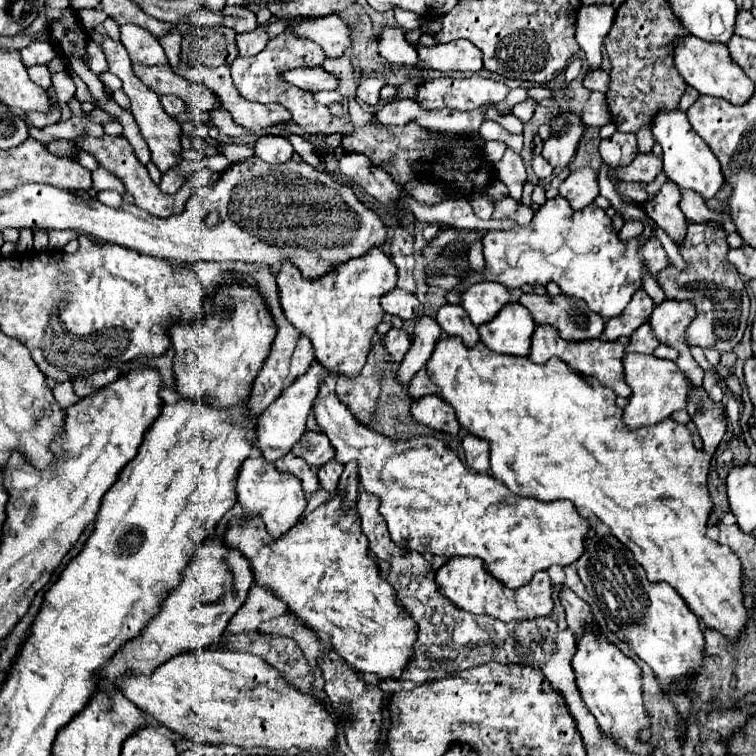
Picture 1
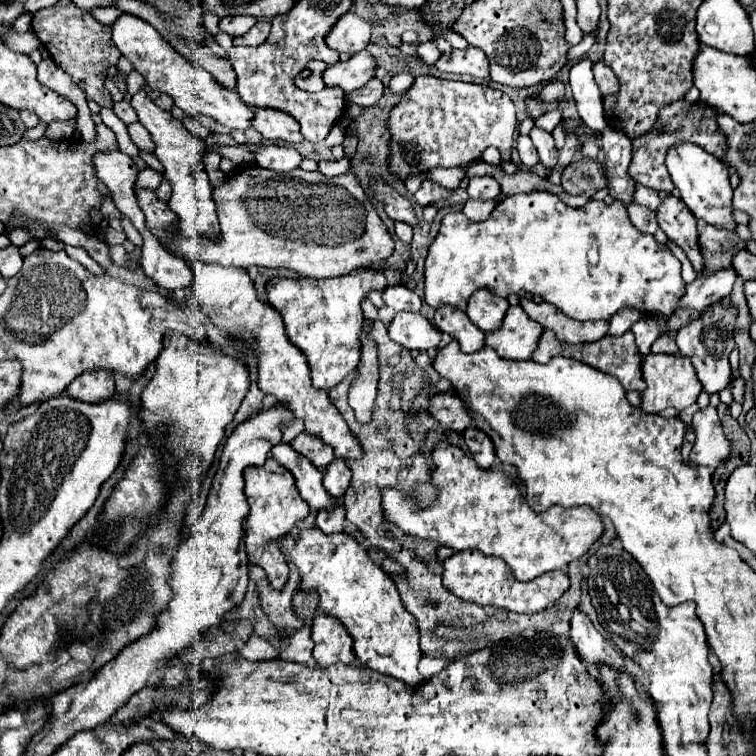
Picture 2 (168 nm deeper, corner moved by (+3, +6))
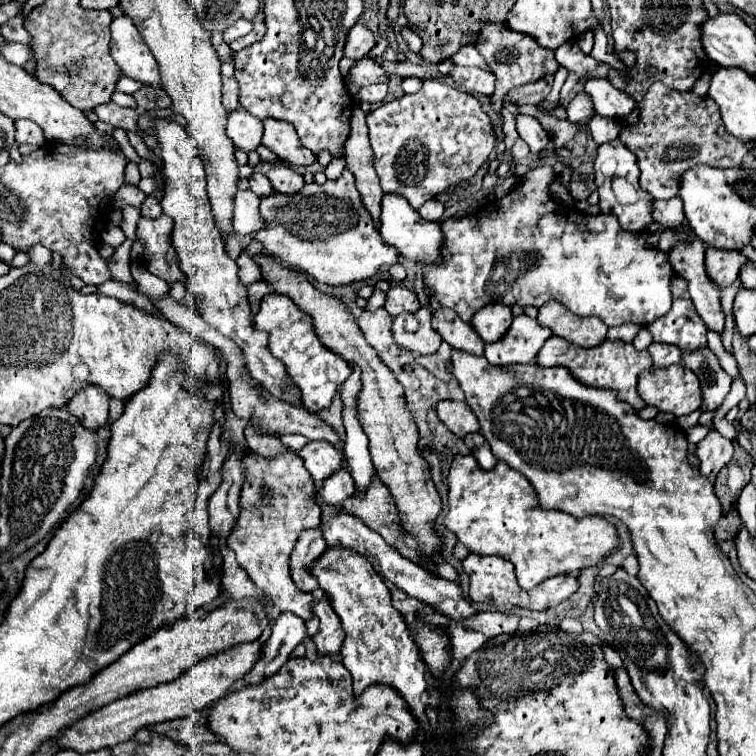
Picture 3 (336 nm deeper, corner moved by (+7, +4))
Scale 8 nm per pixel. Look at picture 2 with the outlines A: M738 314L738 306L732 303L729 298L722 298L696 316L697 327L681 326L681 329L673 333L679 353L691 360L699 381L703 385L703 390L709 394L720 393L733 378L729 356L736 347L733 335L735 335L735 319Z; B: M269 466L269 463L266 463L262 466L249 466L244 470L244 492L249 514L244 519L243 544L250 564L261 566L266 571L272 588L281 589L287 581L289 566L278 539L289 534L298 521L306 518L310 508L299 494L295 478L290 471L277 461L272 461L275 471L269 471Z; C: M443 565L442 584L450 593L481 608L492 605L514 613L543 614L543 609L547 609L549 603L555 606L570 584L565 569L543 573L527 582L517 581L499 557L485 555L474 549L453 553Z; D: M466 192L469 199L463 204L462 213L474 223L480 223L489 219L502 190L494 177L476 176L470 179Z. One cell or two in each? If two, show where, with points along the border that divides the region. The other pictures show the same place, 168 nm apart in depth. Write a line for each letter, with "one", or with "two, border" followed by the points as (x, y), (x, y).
A: one
B: one
C: one
D: two, border (469, 199), (493, 198), (496, 200)

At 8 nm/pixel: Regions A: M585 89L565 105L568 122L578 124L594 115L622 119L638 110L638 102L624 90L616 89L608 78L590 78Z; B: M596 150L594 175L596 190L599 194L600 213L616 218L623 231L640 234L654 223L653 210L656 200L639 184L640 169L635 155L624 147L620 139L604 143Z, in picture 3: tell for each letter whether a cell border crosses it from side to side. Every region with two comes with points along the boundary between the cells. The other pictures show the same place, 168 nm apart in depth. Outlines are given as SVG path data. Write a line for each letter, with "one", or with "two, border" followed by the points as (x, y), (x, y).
A: two, border (584, 90), (593, 105), (595, 114)
B: one

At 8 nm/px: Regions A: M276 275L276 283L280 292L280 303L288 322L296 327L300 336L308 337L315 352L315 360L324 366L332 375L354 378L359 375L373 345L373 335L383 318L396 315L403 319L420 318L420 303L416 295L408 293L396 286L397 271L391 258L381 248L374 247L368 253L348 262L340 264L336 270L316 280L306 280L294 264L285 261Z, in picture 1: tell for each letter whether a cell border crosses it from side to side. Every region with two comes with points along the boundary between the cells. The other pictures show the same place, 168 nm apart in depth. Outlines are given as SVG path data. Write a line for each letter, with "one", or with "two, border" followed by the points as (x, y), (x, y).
A: two, border (396, 288), (388, 290), (379, 299), (380, 306), (386, 316)

